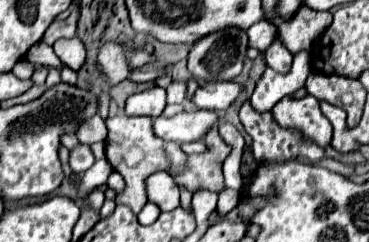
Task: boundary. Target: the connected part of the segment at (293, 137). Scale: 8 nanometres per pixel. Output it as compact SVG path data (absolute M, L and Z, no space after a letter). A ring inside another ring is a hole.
M248 99L240 107L240 123L254 141L252 151L256 163L262 163L264 159L288 161L294 157L308 157L310 161L320 159L320 147L316 143L306 141L296 129L280 127L274 121L272 111L258 113Z

